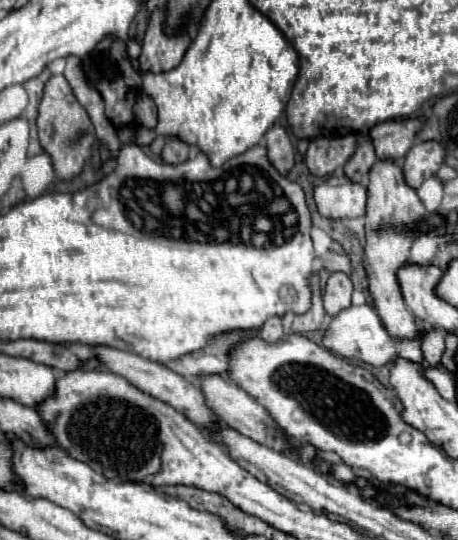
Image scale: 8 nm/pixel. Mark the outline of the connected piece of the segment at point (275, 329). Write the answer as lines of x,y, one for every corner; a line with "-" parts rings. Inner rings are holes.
271,317
269,321
265,321
265,325
261,327
261,333
259,333
259,337
263,341
267,341
267,343
275,343
283,335
285,335
285,331
283,331
283,325
281,325
281,319
279,317

